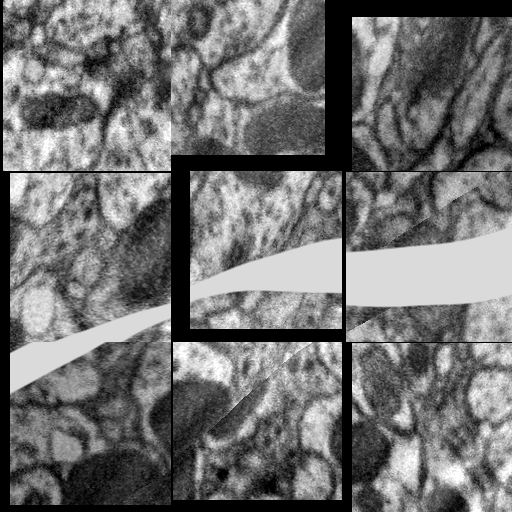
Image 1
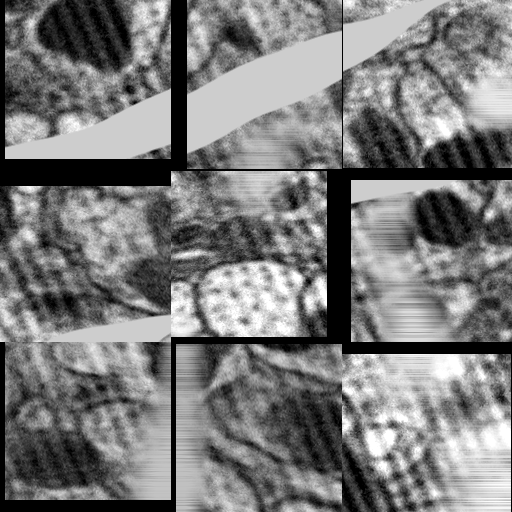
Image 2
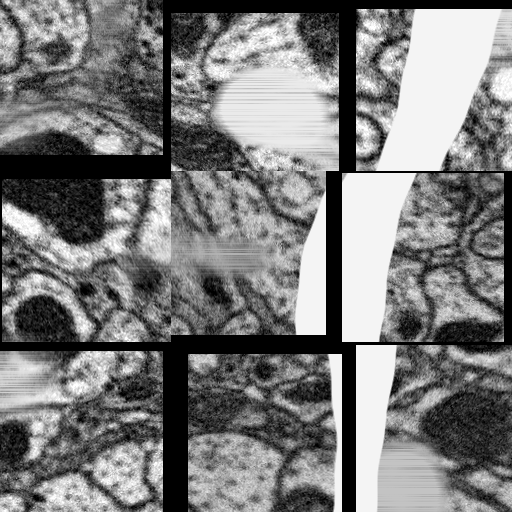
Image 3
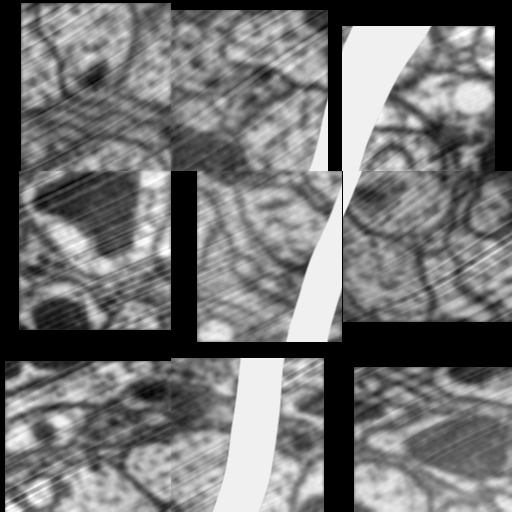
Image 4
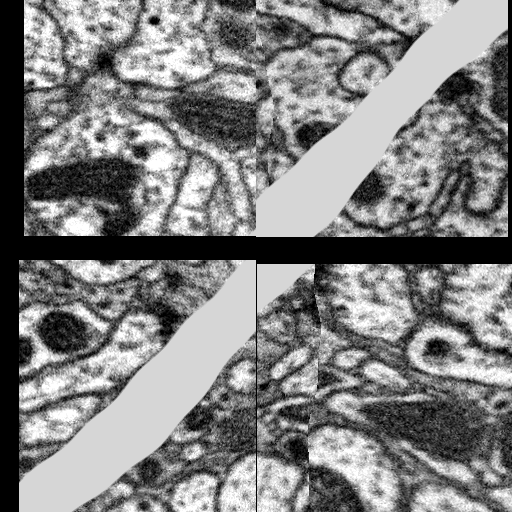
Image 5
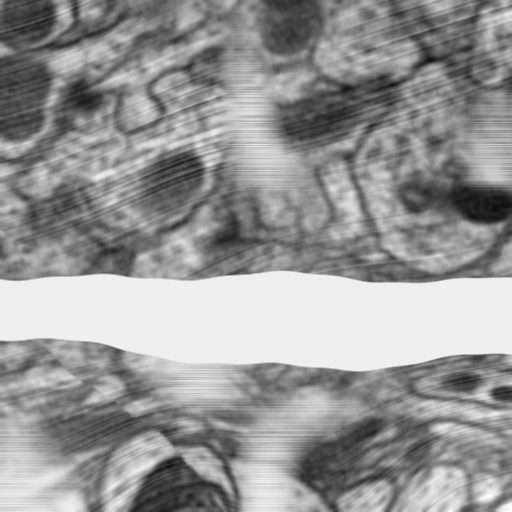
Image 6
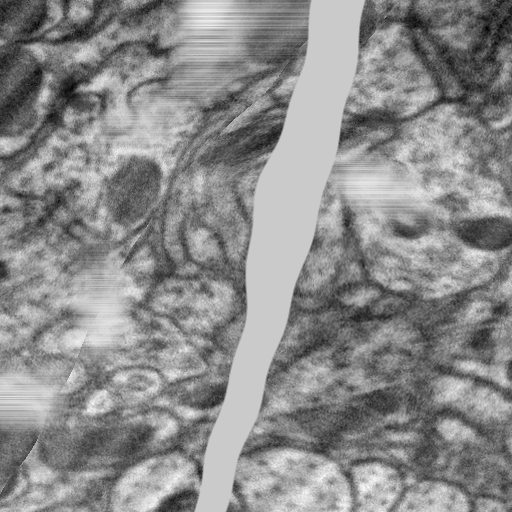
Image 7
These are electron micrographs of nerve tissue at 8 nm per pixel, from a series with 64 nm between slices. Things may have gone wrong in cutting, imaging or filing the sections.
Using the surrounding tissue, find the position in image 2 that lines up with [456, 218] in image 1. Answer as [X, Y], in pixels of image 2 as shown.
[282, 261]

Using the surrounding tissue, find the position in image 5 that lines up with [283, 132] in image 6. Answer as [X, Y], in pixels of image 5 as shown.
[246, 129]

